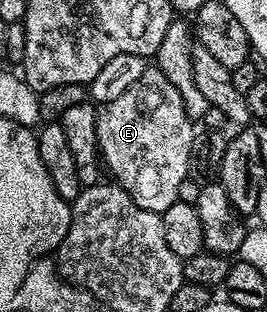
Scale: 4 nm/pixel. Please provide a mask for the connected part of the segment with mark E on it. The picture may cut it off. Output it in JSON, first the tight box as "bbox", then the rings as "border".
{"bbox":[97,65,195,216],"border":[[[155,65],[150,66],[144,73],[140,81],[135,85],[131,85],[131,89],[127,89],[127,93],[115,97],[115,101],[107,101],[97,107],[97,144],[101,150],[101,158],[104,166],[114,175],[116,186],[122,187],[129,194],[131,201],[135,201],[135,205],[139,205],[139,209],[147,209],[154,211],[156,215],[161,216],[167,209],[171,209],[173,203],[178,202],[179,185],[185,178],[191,175],[191,164],[193,162],[193,144],[195,142],[194,120],[190,119],[189,114],[183,109],[183,97],[179,97],[179,89],[175,89],[175,85],[171,85],[171,81],[167,81],[165,74]]]}

